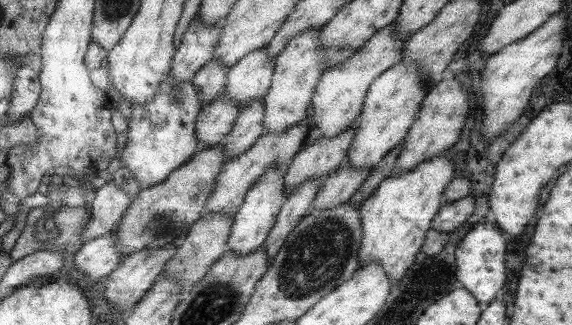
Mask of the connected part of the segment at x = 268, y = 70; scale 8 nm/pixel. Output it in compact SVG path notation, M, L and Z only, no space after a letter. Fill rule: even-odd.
M262 48L231 66L225 87L231 101L243 108L253 99L264 98L274 81L275 61Z

